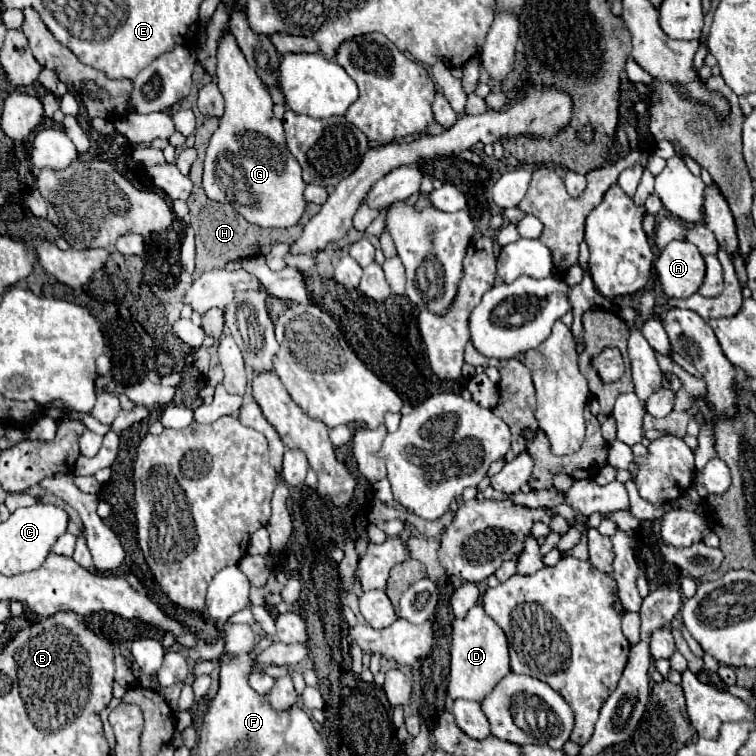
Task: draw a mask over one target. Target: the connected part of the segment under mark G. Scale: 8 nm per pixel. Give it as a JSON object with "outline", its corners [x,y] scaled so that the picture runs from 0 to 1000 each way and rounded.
{"outline":[[[299,37],[288,56],[288,116],[299,132],[299,148],[288,172],[280,177],[267,246],[272,259],[310,272],[328,294],[347,302],[389,299],[402,283],[402,238],[392,209],[386,209],[373,161],[360,151],[360,127],[344,108],[336,90],[328,87],[312,50]]]}

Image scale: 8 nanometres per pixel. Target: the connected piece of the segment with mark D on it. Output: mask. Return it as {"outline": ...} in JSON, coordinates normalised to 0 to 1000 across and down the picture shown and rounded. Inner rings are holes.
{"outline":[[[630,799],[619,817],[598,823],[598,873],[595,873],[595,894],[593,894],[593,921],[598,926],[616,923],[630,926],[640,923],[651,907],[656,907],[672,889],[675,889],[675,870],[672,870],[672,847],[661,828],[646,817],[640,804]]]}

